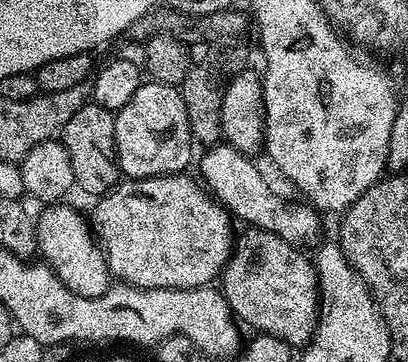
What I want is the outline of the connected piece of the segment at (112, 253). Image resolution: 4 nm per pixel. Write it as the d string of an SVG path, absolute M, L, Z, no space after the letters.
M182 172L163 174L160 178L122 180L109 193L100 195L94 201L97 203L93 206L93 214L91 213L91 229L101 249L105 251L105 259L109 261L109 272L114 279L120 280L126 286L138 286L148 290L195 290L198 286L208 286L220 279L235 245L235 233L233 234L233 226L229 223L231 215L211 193L207 192L206 187L196 177L188 178L187 175L188 173Z

